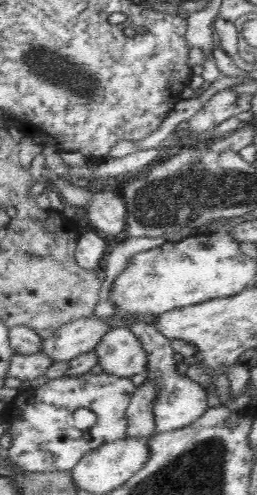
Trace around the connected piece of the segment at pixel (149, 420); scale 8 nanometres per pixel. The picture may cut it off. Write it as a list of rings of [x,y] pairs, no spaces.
[[[146,379],[137,387],[126,410],[127,428],[125,437],[149,439],[155,431],[153,407],[156,401],[157,385]]]

